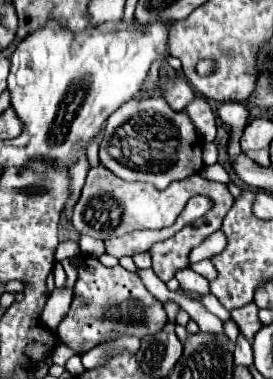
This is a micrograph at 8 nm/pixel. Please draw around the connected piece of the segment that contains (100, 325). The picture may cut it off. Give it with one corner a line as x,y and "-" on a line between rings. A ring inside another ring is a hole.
82,257
80,269
78,269
78,281
74,285
74,299
70,305
70,311
66,313
64,321
58,325
58,333
60,333
60,341
74,349
78,355
86,353
88,349
96,347
102,341
110,341
114,335
134,335
138,339
146,337
146,335
154,335
158,331
164,329
164,325
168,323
166,311
162,307
162,303
144,287
142,279
138,273
126,271
122,265
116,267
104,267
96,257

